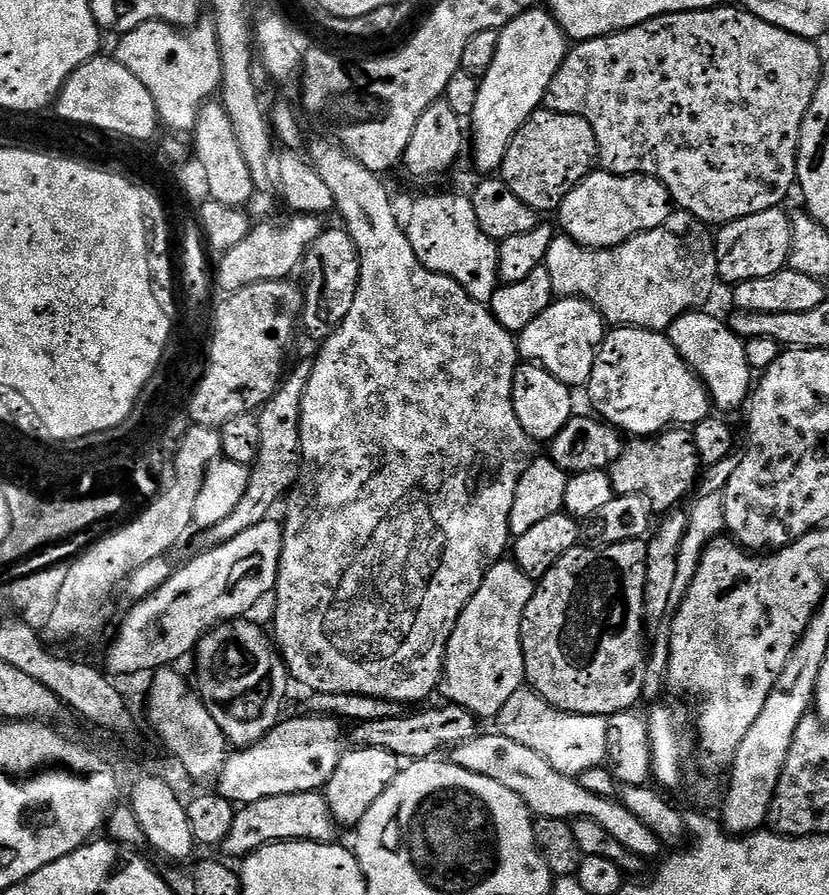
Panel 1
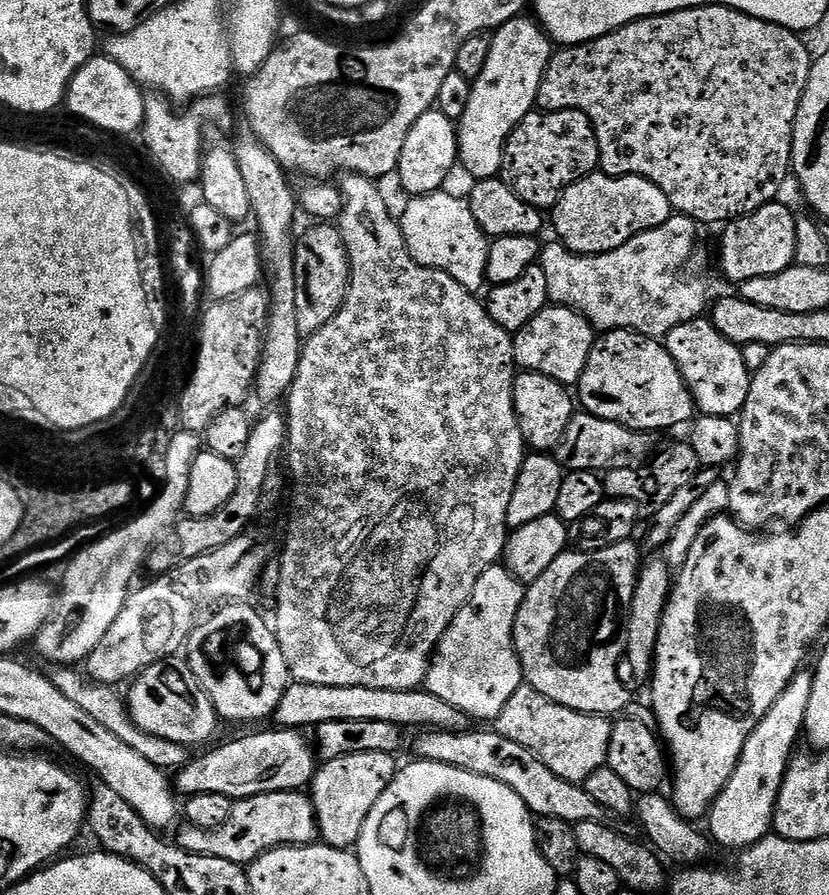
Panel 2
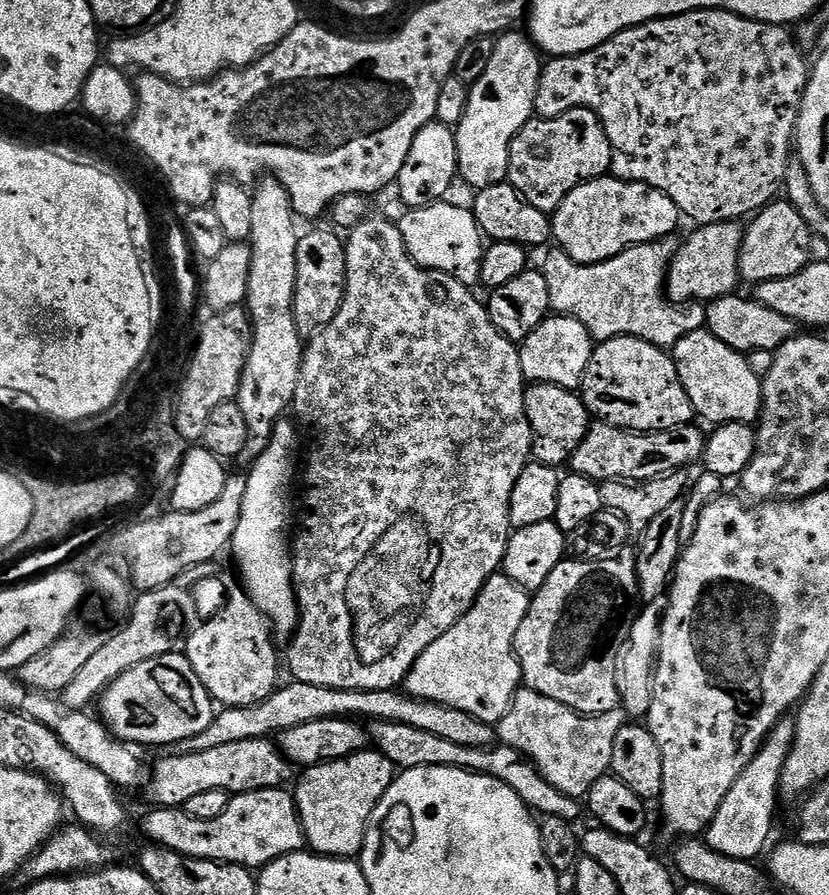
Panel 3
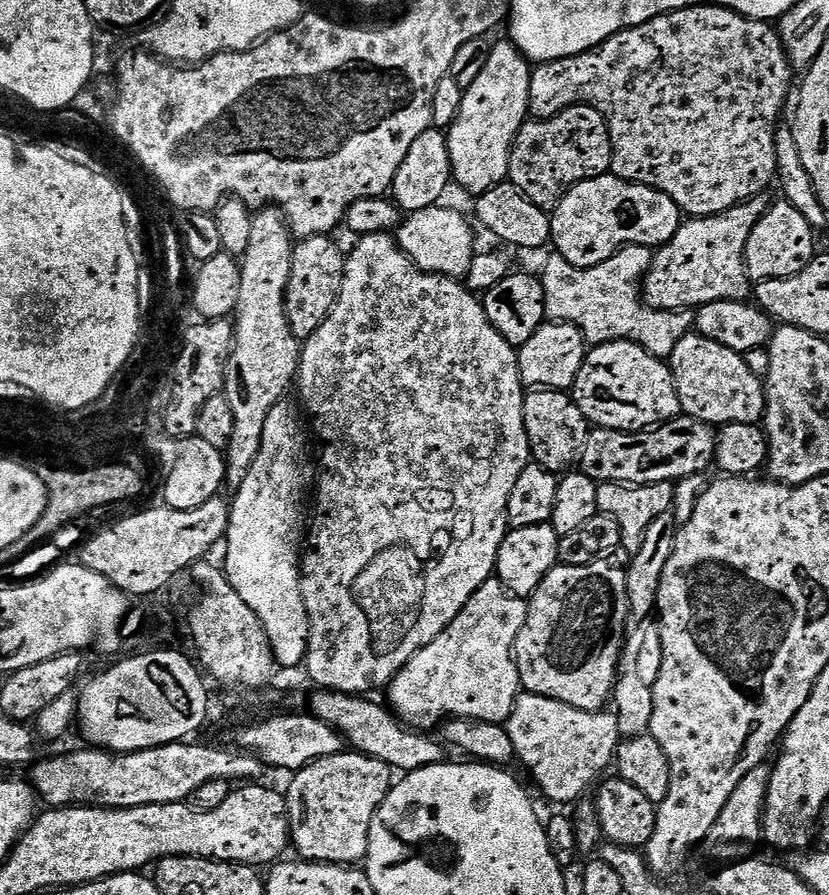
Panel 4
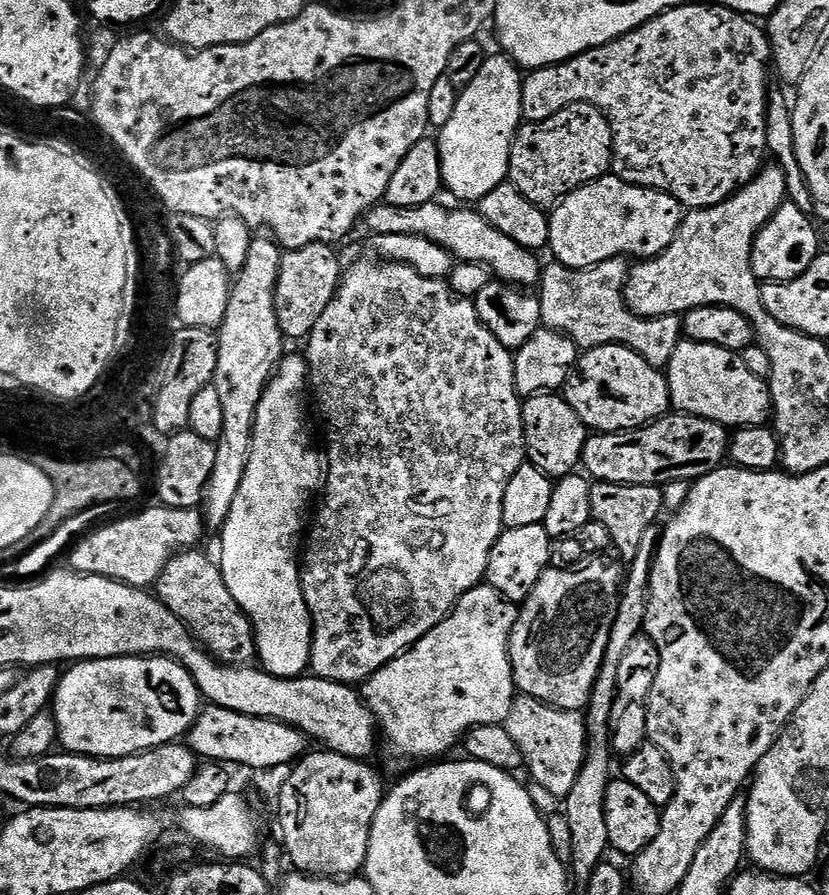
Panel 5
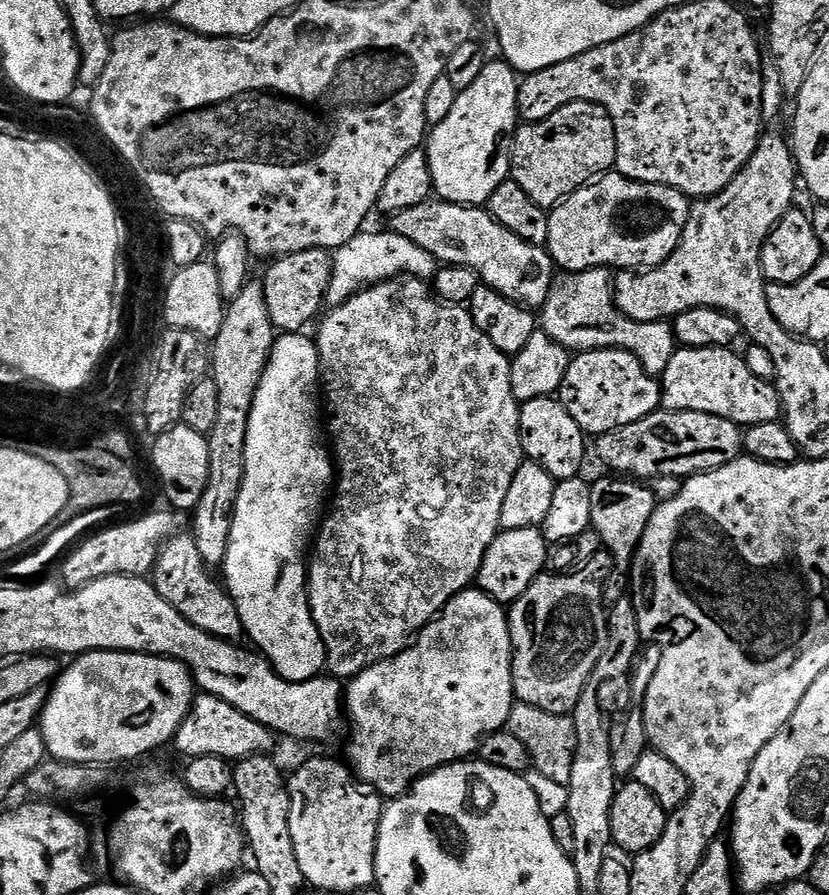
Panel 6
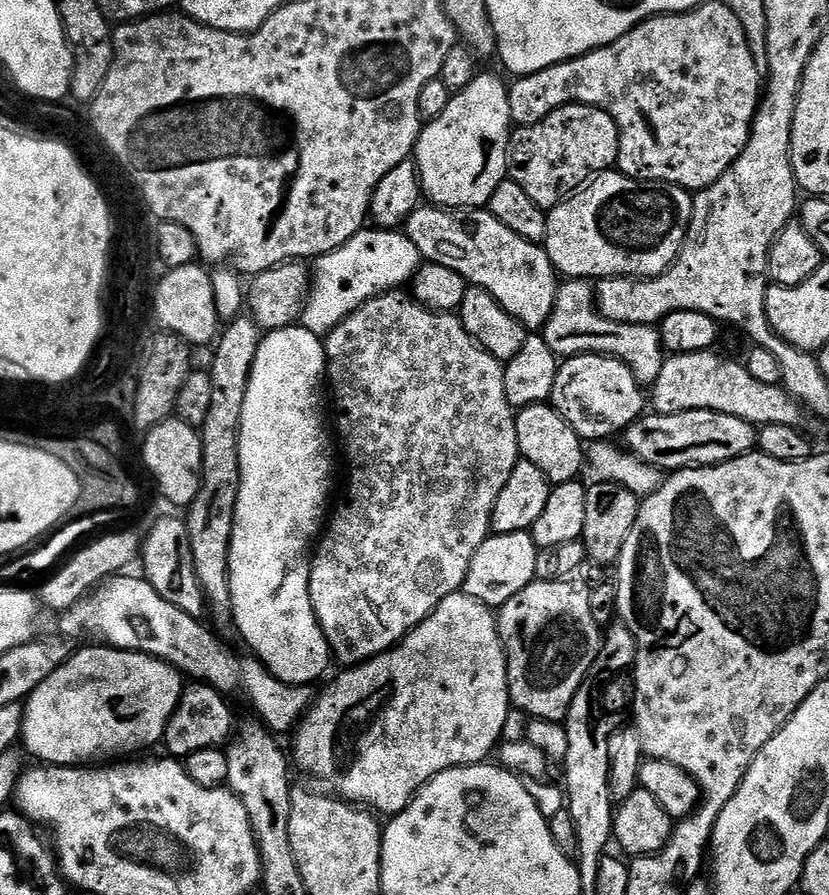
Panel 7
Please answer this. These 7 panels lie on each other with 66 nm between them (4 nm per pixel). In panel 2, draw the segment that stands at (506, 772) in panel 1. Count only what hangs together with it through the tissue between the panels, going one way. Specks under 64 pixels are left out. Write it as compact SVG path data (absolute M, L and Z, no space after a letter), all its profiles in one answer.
M424 730L420 734L416 740L415 754L419 759L454 766L482 778L494 778L494 782L502 782L502 786L510 786L510 790L522 798L533 817L562 818L573 826L587 820L605 819L604 809L598 806L598 802L594 802L594 798L590 798L590 794L586 794L584 787L558 778L545 762L540 761L525 746L504 738L495 730L469 730L464 733Z

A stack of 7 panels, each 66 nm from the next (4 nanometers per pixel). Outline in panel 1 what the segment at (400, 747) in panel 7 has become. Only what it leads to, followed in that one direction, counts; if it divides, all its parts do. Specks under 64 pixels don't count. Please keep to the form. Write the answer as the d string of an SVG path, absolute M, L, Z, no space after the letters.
M501 558L484 574L482 586L468 599L458 622L448 639L448 649L444 655L444 675L442 693L444 700L454 703L477 718L495 718L510 696L524 683L524 655L520 641L520 627L526 606L534 591L532 581L511 559Z

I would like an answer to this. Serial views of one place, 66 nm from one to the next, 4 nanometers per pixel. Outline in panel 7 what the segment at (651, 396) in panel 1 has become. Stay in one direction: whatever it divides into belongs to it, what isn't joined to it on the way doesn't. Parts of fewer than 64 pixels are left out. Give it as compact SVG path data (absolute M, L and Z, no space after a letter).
M581 354L567 357L554 378L552 407L574 426L585 442L607 441L615 432L623 433L646 412L646 388L620 360L612 356Z

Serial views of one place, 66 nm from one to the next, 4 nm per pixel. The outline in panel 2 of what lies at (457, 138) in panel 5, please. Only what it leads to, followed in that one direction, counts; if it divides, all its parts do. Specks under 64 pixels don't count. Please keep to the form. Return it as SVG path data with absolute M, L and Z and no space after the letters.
M518 15L491 33L490 58L486 58L486 67L482 69L482 74L478 74L478 78L472 81L468 109L458 121L458 164L472 175L473 181L499 177L504 147L508 144L510 134L536 108L536 95L546 74L546 66L552 60L554 41L529 16Z

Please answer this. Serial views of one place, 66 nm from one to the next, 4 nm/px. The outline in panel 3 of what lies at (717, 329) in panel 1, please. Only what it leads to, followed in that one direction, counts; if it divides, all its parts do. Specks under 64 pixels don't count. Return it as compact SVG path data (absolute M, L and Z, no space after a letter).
M707 327L699 328L694 334L686 334L686 338L679 340L670 349L672 361L676 363L678 378L686 390L686 394L692 403L693 413L704 420L709 420L709 425L729 424L738 422L739 424L755 425L760 419L760 404L764 401L764 385L762 378L750 370L750 362L745 353L734 350L726 346L719 338L714 338L714 334L708 331Z

